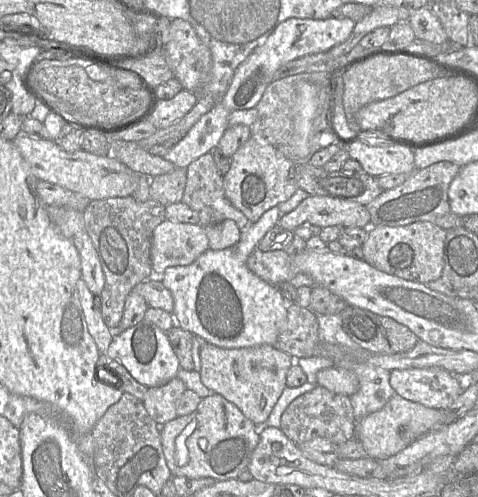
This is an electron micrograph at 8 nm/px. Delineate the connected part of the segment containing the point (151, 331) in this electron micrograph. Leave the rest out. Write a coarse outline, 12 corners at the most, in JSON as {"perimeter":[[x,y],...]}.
{"perimeter":[[145,319],[104,355],[148,388],[177,377],[167,332]]}

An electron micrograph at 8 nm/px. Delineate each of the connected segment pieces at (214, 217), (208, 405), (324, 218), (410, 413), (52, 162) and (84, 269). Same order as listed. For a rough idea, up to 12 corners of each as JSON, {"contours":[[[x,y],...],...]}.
{"contours":[[[211,152],[186,167],[182,201],[200,226],[251,222],[225,196]],[[216,393],[161,427],[172,476],[237,479],[258,427]],[[309,195],[280,227],[371,227],[366,206]],[[395,393],[356,421],[369,457],[398,454],[444,426],[443,411]],[[12,142],[38,180],[91,201],[132,196],[138,173],[111,155]],[[85,230],[72,240],[81,259],[81,278],[100,296],[105,276]]]}

